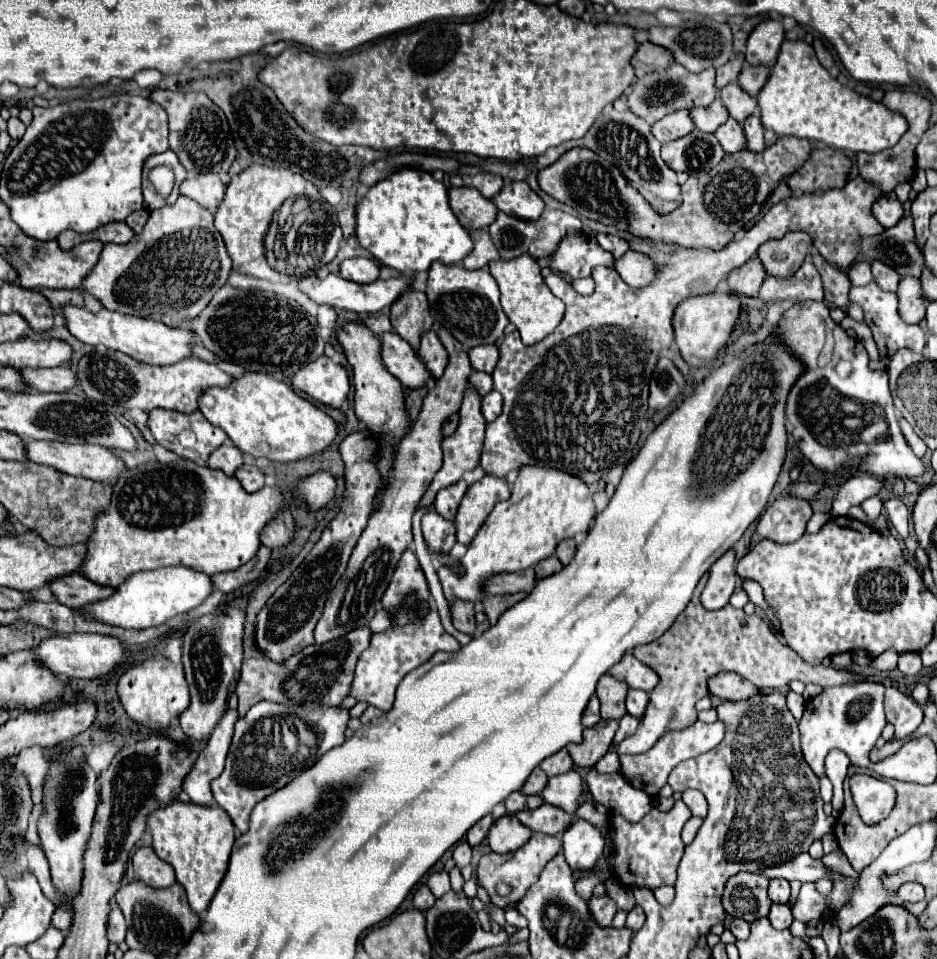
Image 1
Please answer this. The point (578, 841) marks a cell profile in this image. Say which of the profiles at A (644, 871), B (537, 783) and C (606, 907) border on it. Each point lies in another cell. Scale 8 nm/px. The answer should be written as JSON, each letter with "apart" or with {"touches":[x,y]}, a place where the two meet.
{"A":{"touches":[598,858]},"B":"apart","C":"apart"}

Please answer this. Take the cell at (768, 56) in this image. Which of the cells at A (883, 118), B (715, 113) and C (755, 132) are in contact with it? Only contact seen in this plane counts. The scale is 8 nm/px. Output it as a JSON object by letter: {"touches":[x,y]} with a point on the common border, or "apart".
{"A":{"touches":[778,53]},"B":"apart","C":"apart"}

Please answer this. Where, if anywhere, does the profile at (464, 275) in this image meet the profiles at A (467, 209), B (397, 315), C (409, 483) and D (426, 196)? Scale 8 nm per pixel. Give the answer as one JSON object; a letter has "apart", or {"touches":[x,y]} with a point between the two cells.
{"A":"apart","B":{"touches":[429,309]},"C":{"touches":[454,337]},"D":{"touches":[443,263]}}

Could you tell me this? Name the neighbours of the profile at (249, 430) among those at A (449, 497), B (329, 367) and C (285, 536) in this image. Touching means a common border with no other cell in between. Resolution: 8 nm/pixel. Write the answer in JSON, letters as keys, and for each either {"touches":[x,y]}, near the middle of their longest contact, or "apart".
{"A":"apart","B":{"touches":[291,386]},"C":"apart"}

